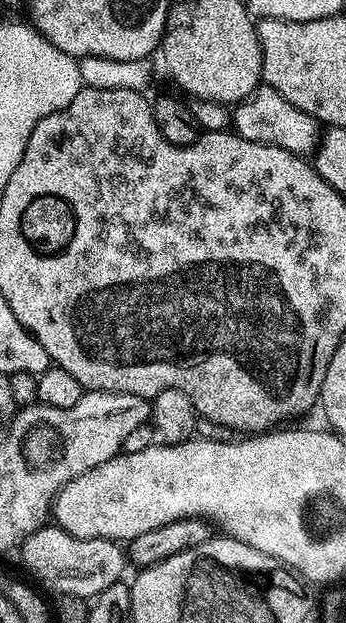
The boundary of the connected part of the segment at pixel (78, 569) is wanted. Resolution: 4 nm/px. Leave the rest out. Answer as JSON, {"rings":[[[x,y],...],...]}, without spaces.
{"rings":[[[46,524],[25,538],[19,553],[26,568],[46,591],[54,590],[57,596],[73,595],[89,600],[111,588],[111,584],[122,581],[127,554],[117,546],[120,545],[112,538],[76,538],[56,524]]]}

